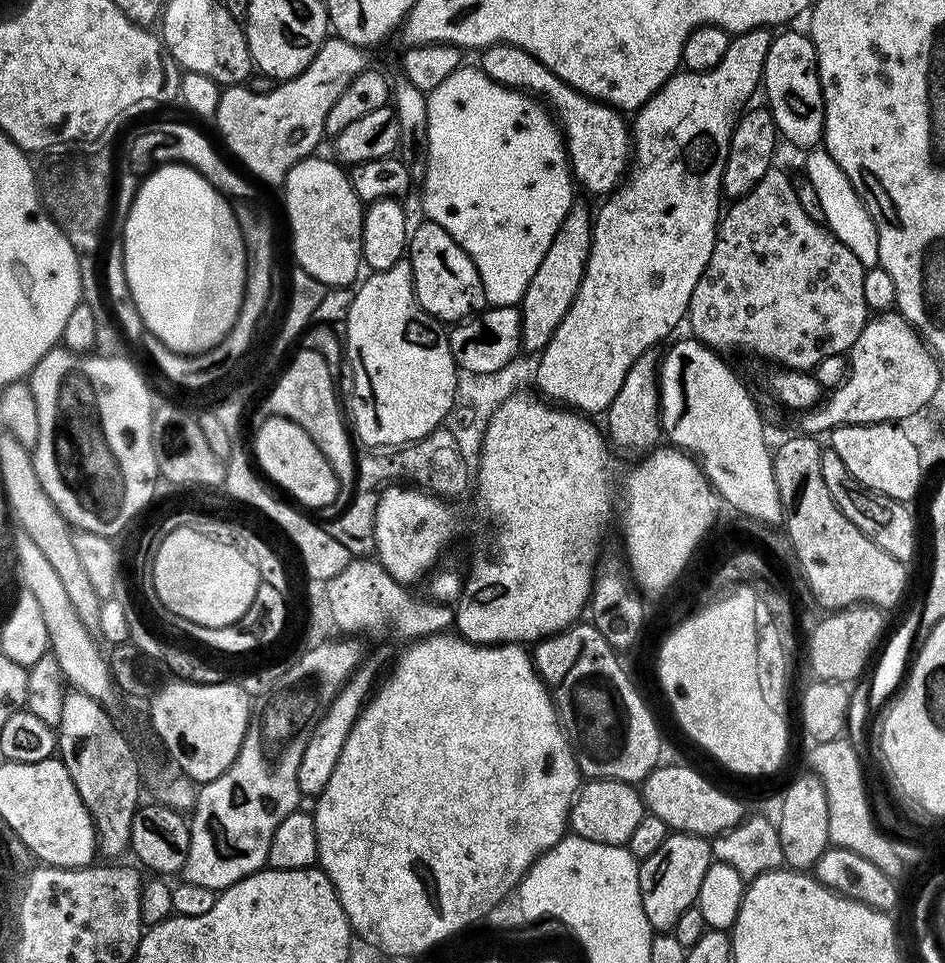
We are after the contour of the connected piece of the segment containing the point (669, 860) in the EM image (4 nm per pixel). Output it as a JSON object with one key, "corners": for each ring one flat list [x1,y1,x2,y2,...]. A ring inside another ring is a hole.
{"corners":[[669,831,666,842,662,842,661,848,654,850,650,858,639,861,642,910,646,910,651,928,657,933,675,929,678,918,695,905,702,890,702,878,706,878,706,870,712,863,712,845,705,837,674,831]]}

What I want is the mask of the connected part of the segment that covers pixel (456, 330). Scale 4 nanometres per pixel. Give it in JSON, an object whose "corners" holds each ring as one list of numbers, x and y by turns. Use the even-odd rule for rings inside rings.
{"corners":[[495,306,485,307,483,312,469,316,451,325,448,332,448,341,452,357,456,360,457,369,474,376,491,376,505,371,504,368,516,355,521,355,522,345,520,343,520,309,498,308]]}

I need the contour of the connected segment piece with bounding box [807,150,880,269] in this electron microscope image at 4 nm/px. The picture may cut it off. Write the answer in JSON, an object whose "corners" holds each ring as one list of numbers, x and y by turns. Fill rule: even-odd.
{"corners":[[812,150,808,156,808,180,814,187,820,188,820,208,824,211,823,223,829,232,835,234,850,250,854,250,854,258,865,269,877,267,880,263,878,258,878,234,872,221,871,214,866,206,860,201,860,196,854,190,854,186,846,178,846,174,832,161,832,157,823,150],[820,168,832,180,824,180]]}

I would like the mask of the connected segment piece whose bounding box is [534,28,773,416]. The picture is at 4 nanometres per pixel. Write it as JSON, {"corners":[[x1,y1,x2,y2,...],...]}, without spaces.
{"corners":[[755,28,749,32,733,35,726,50,726,58,722,58,722,62,718,62,718,66,714,66,714,70,706,70,705,72,677,71,676,75,671,76,635,113,634,119,636,121,633,119,630,124,632,159,626,173,626,179,619,185,617,191,611,193,603,201,605,204,601,206,600,213,598,211,595,213,592,221,592,249,582,278,582,286,578,286,578,294,574,298,570,310,566,310,566,318,562,318,558,330,554,330,550,342,544,348,544,351,539,353,537,359,540,361,536,364,534,384,536,382,539,388,537,391,545,399,592,416,595,416,594,414,598,412,600,414,605,413,616,398,620,387,622,387,630,366,634,366,634,362,644,352,653,351,657,347,655,344,659,340,666,339,687,317,690,294,694,294,694,286,698,286,698,278,702,278,702,270,706,270,706,262,710,262,710,254,714,254,716,226,719,224,722,215,720,187,722,186,722,174,728,157,728,147,732,145,732,131,736,129,736,121,749,103,747,100,761,87,764,67,766,66,766,54,770,54,772,37,773,33,768,28]]}

